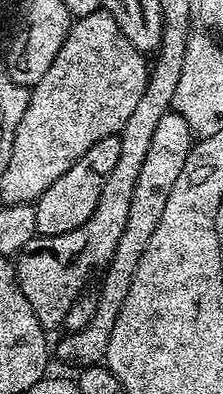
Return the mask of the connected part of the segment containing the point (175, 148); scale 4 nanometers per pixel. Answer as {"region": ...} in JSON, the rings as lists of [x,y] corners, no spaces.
{"region":[[[171,110],[164,114],[164,118],[160,118],[156,131],[152,134],[152,142],[148,145],[144,166],[140,166],[140,175],[136,177],[136,190],[132,194],[132,206],[128,206],[128,222],[124,222],[124,234],[120,234],[120,242],[116,242],[116,250],[104,269],[106,277],[98,292],[96,314],[92,314],[92,322],[88,322],[84,330],[66,332],[55,348],[53,345],[53,355],[55,352],[64,363],[71,364],[71,369],[87,368],[105,361],[108,338],[112,338],[116,314],[120,314],[120,306],[124,306],[124,298],[128,298],[132,274],[136,274],[136,266],[140,266],[140,258],[148,247],[148,238],[152,238],[156,231],[156,225],[164,214],[164,206],[170,201],[172,186],[176,186],[176,178],[180,178],[180,170],[184,170],[184,162],[188,162],[188,154],[194,150],[195,143],[194,131],[188,122],[184,122],[180,113]]]}

